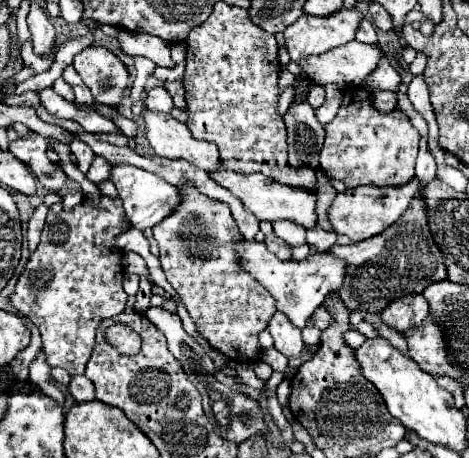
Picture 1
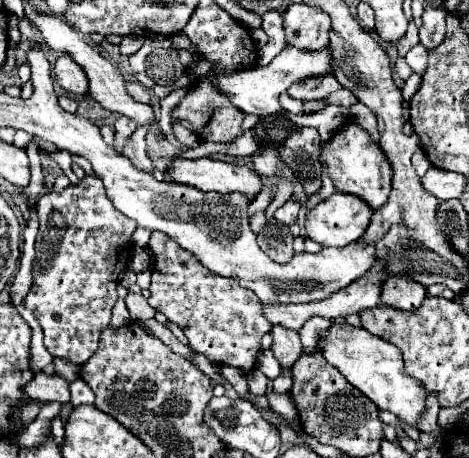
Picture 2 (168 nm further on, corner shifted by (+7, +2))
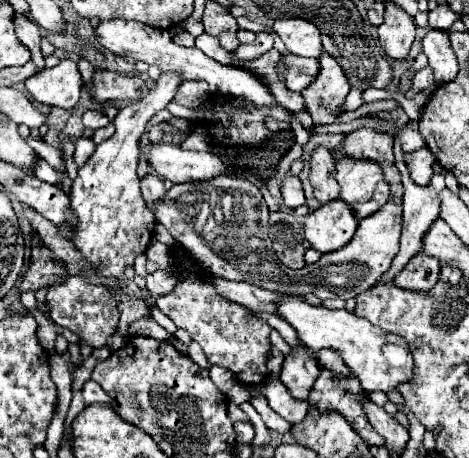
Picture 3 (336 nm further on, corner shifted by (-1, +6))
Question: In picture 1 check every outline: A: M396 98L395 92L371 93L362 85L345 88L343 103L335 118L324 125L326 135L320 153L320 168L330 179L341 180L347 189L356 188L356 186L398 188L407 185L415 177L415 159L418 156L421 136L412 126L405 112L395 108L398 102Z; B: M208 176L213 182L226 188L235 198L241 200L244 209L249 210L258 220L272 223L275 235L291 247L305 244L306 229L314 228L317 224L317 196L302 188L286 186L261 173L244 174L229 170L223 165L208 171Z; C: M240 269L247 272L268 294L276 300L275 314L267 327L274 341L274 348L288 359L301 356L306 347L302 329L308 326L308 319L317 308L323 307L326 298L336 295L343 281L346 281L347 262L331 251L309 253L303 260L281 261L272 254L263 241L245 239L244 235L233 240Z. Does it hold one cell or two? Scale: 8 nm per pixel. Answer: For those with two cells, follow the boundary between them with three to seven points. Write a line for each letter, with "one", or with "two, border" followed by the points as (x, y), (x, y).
A: two, border (372, 93), (370, 98), (371, 104), (379, 112), (386, 113), (396, 109)
B: two, border (272, 223), (278, 219), (290, 219), (306, 228)
C: two, border (277, 311), (281, 312), (301, 329)

